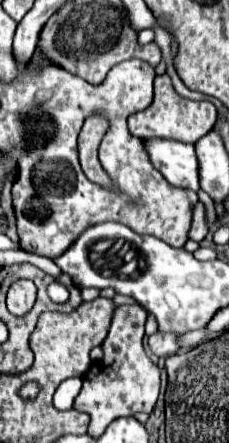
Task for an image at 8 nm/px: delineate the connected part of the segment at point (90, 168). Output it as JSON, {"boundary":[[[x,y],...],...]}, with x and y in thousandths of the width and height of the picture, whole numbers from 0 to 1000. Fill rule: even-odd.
{"boundary":[[[397,262],[397,266],[371,271],[371,280],[354,289],[354,302],[345,302],[345,366],[354,366],[354,379],[397,411],[441,415],[441,420],[485,420],[476,397],[459,393],[459,384],[424,366],[424,334],[441,325],[441,312],[467,298],[467,289],[476,289],[476,275],[459,266]]]}

